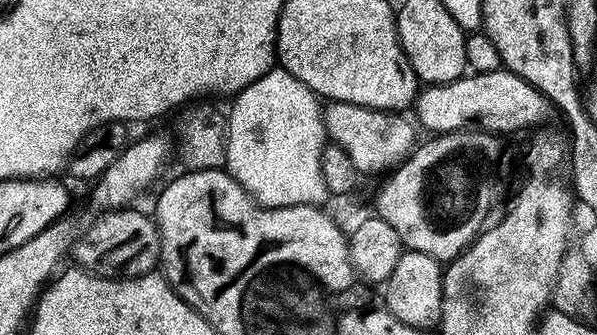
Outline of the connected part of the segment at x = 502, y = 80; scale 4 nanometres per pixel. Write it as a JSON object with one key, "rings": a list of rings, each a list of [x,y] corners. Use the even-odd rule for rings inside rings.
{"rings":[[[504,67],[495,69],[494,72],[473,72],[452,80],[450,84],[435,84],[420,89],[415,101],[415,113],[421,119],[425,128],[430,128],[430,133],[460,132],[462,130],[480,130],[494,134],[517,132],[520,128],[533,128],[541,118],[541,104],[543,97],[535,86],[531,86],[523,78]]]}

